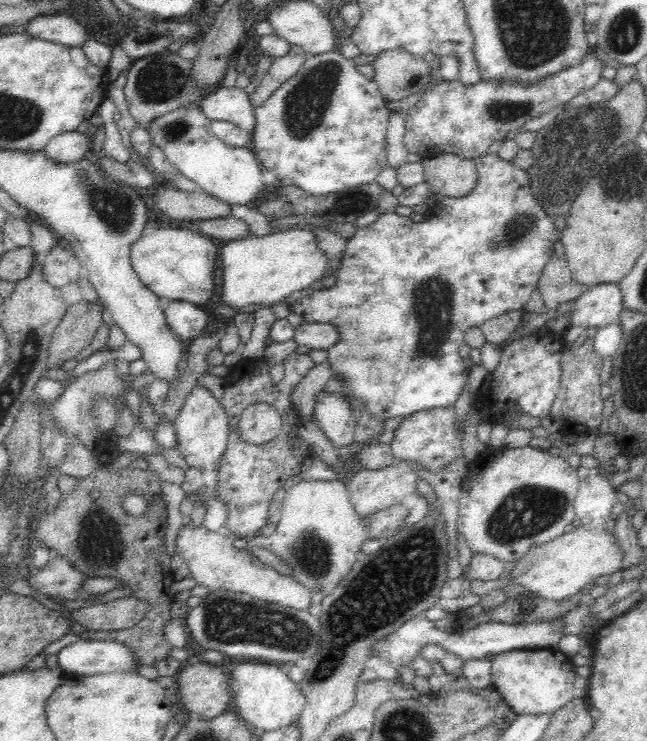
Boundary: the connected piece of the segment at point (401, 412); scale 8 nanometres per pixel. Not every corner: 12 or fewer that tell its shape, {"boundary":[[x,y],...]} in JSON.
{"boundary":[[529,175],[347,238],[288,306],[338,329],[394,461],[464,458],[465,330],[532,312],[556,230]]}

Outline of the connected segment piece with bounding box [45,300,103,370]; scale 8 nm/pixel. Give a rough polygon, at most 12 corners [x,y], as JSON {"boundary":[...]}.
{"boundary":[[101,303],[67,308],[45,370],[76,359],[103,324]]}

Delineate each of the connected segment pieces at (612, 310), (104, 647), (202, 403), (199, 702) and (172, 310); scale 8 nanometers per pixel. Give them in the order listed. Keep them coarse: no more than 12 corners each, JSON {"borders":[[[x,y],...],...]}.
{"borders":[[[619,283],[593,285],[570,309],[572,325],[610,326],[622,311]],[[113,639],[79,640],[56,653],[67,674],[136,673]],[[212,390],[185,399],[175,448],[188,468],[217,472],[229,418]],[[216,664],[176,673],[180,708],[210,719],[228,710],[231,679]],[[170,301],[164,314],[182,344],[199,337],[208,322],[204,310]]]}

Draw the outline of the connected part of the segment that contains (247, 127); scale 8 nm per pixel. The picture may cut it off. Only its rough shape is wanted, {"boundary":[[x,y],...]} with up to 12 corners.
{"boundary":[[218,87],[198,107],[209,121],[250,135],[254,106],[244,89]]}

